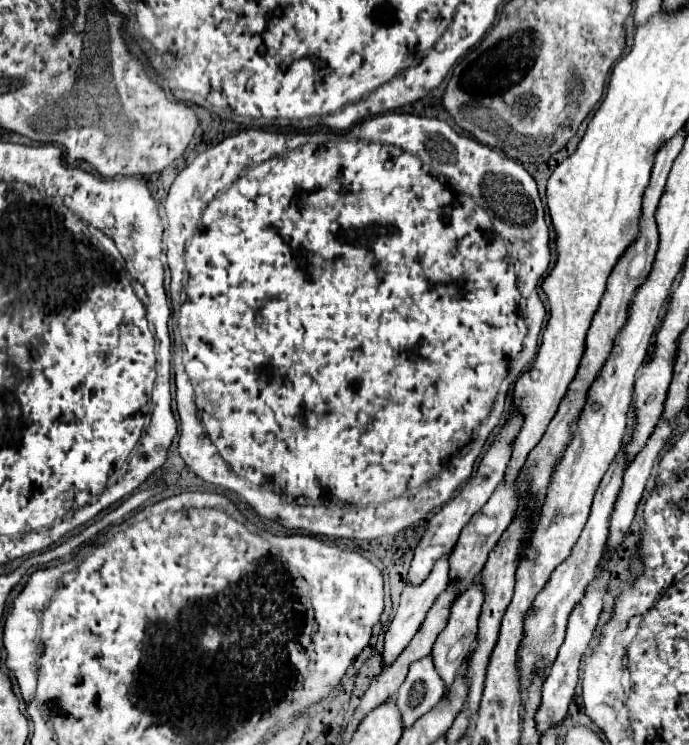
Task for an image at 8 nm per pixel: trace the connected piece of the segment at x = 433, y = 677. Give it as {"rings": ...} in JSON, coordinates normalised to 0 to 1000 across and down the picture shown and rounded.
{"rings":[[[627,878],[604,886],[575,932],[586,974],[598,974],[610,961],[624,956],[642,932],[644,915],[639,915],[639,905],[627,894]]]}

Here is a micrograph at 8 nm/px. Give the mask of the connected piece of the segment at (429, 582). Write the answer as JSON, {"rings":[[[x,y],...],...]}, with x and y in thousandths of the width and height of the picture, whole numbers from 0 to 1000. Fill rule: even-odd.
{"rings":[[[647,744],[644,749],[639,749],[630,760],[630,765],[621,770],[621,776],[615,776],[615,781],[610,781],[610,787],[598,787],[595,781],[586,787],[583,792],[583,800],[581,800],[581,813],[578,813],[578,821],[572,827],[572,832],[566,835],[563,840],[563,848],[560,848],[560,864],[557,864],[557,891],[569,891],[578,878],[595,864],[598,854],[607,848],[610,838],[615,835],[618,830],[618,821],[621,816],[630,811],[630,805],[636,803],[636,797],[650,787],[650,749],[653,744]]]}

